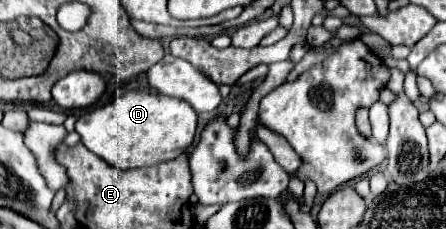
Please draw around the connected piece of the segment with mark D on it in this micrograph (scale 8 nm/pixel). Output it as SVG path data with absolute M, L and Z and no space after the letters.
M145 90L129 91L109 105L81 115L75 125L81 143L119 169L149 167L175 159L193 143L195 129L197 113L187 101Z

